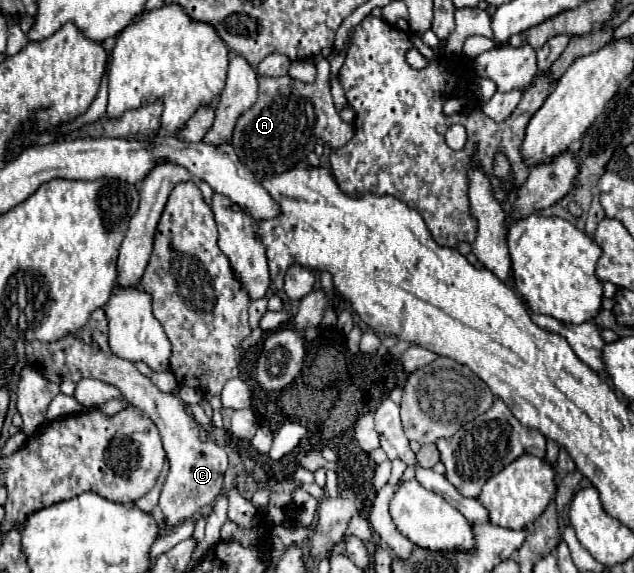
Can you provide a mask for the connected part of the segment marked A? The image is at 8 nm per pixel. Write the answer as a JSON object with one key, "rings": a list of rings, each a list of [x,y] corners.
{"rings":[[[321,58],[316,67],[317,79],[311,85],[293,81],[289,75],[283,75],[279,79],[267,75],[259,77],[259,99],[237,119],[231,137],[235,153],[245,167],[251,171],[283,173],[295,163],[307,159],[307,153],[315,149],[317,139],[323,139],[329,147],[335,149],[343,147],[353,137],[353,125],[345,123],[337,115],[331,99],[329,59]]]}

